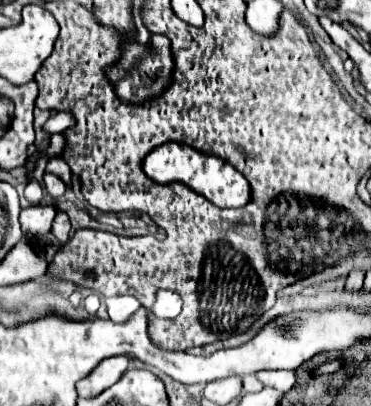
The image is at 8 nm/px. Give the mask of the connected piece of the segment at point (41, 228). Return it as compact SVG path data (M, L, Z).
M36 205L36 207L22 209L20 213L22 231L30 237L44 237L52 229L54 215L56 215L54 205Z

